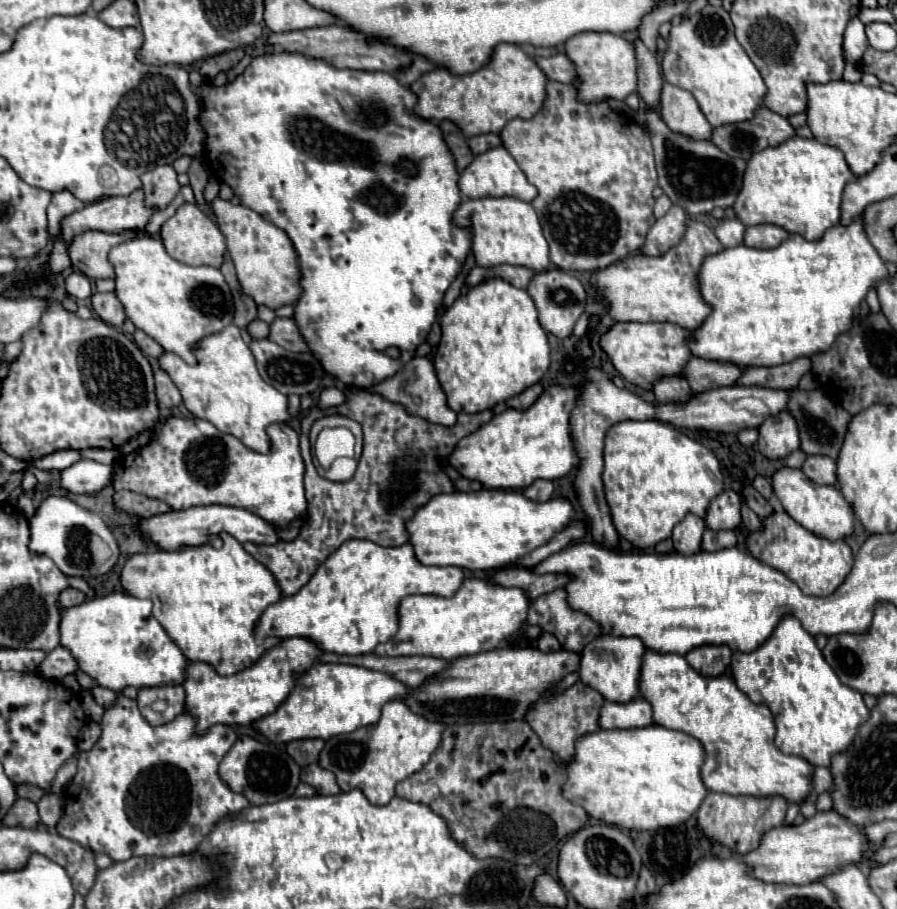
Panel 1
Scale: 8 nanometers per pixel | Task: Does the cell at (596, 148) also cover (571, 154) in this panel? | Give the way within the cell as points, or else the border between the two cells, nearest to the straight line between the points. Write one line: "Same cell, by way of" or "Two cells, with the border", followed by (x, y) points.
Same cell, by way of (584, 156)

